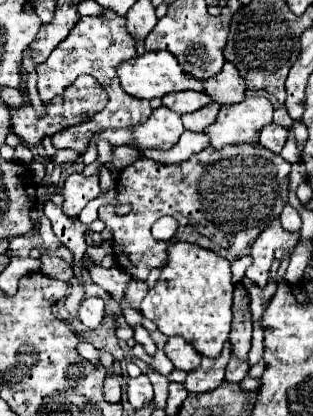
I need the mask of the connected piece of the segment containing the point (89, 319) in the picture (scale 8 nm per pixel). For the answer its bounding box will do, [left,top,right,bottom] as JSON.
[78,298,106,328]

